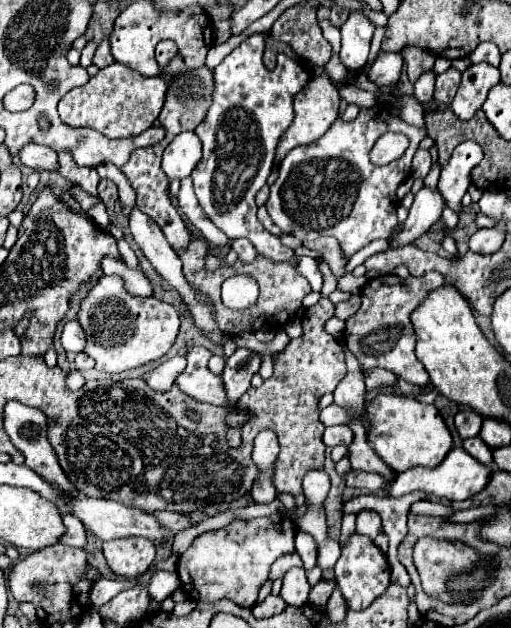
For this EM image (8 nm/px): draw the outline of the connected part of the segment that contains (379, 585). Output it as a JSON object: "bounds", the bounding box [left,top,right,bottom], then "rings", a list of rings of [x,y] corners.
{"bounds":[336,534,390,610],"rings":[[[350,534],[342,544],[342,556],[336,562],[336,580],[342,596],[350,610],[364,610],[368,608],[388,586],[390,586],[390,566],[382,550],[364,534]]]}

